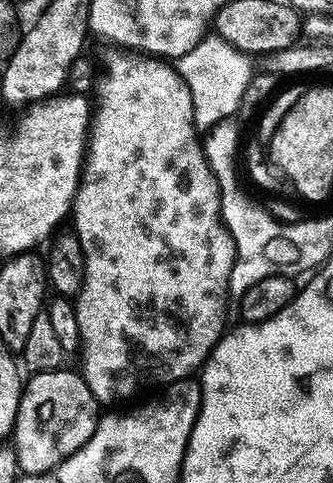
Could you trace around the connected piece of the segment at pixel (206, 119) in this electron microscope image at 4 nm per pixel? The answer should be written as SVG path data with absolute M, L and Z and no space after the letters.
M211 33L203 37L187 54L177 61L177 70L189 85L193 97L193 113L196 128L209 129L221 120L232 118L239 110L247 88L255 76L252 61L218 36Z

